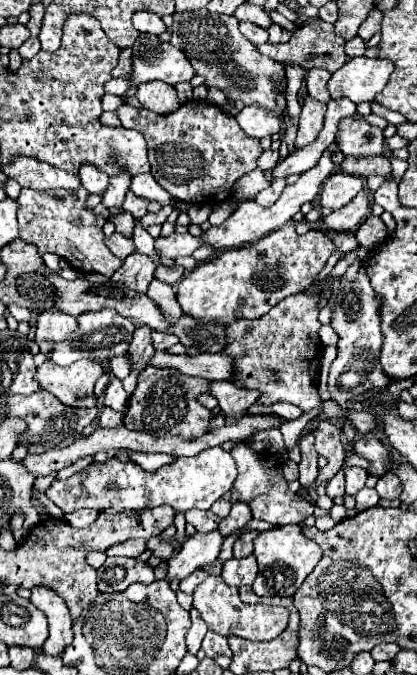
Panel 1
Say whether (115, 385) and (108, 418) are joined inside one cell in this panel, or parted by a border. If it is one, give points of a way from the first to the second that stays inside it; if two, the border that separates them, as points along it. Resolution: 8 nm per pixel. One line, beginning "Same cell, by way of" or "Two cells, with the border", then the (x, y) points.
Two cells, with the border (102, 405), (105, 405), (106, 407), (109, 407), (110, 409), (117, 411), (118, 413), (124, 414)

